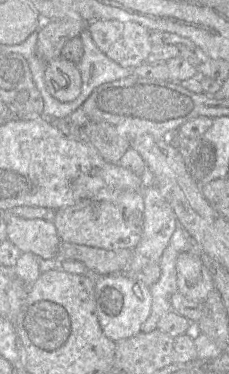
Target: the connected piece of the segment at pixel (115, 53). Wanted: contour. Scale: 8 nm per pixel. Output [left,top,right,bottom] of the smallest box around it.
[87,20,153,68]

